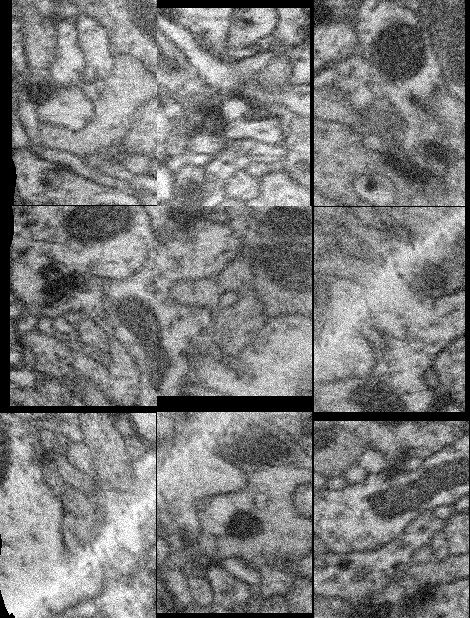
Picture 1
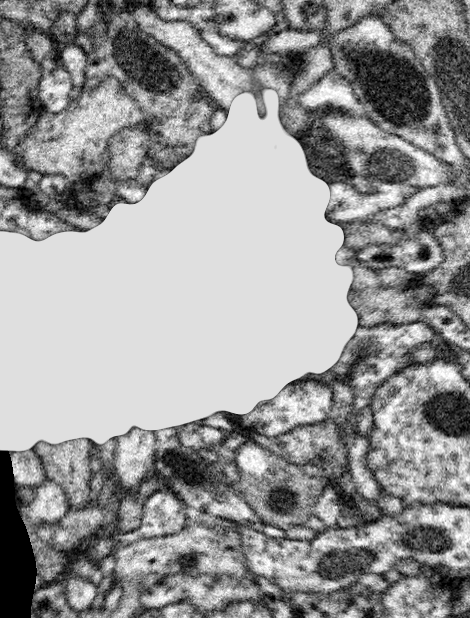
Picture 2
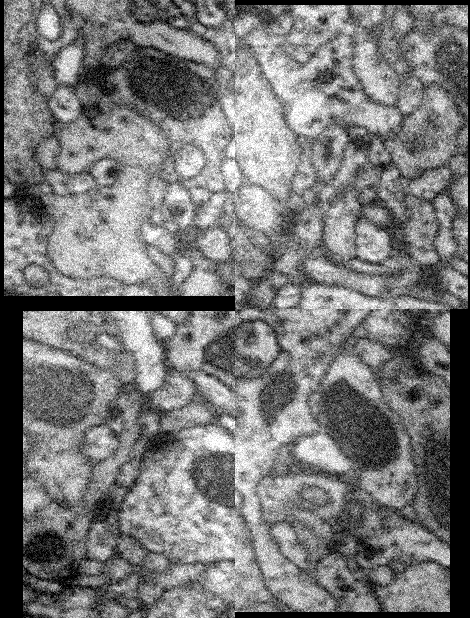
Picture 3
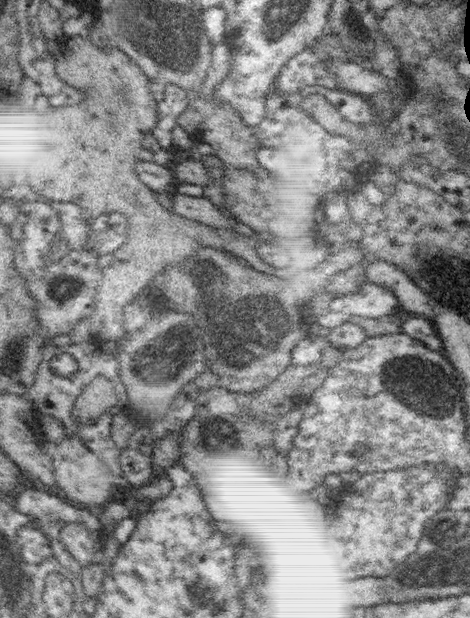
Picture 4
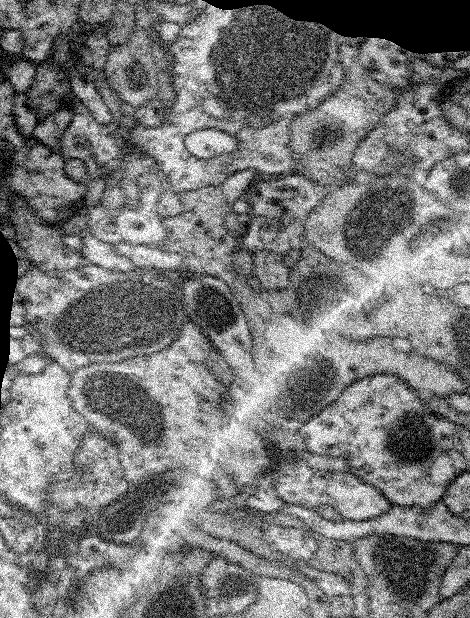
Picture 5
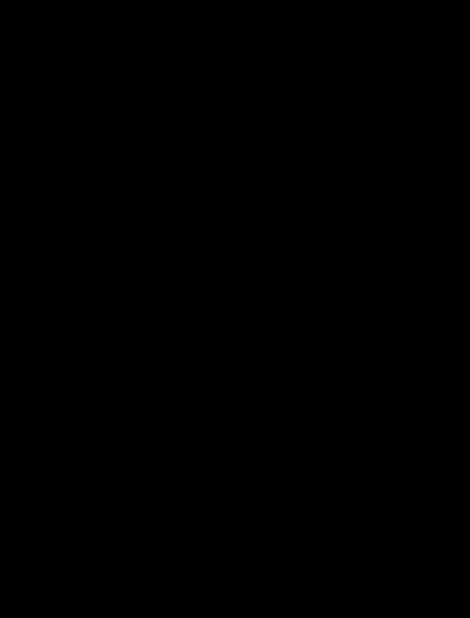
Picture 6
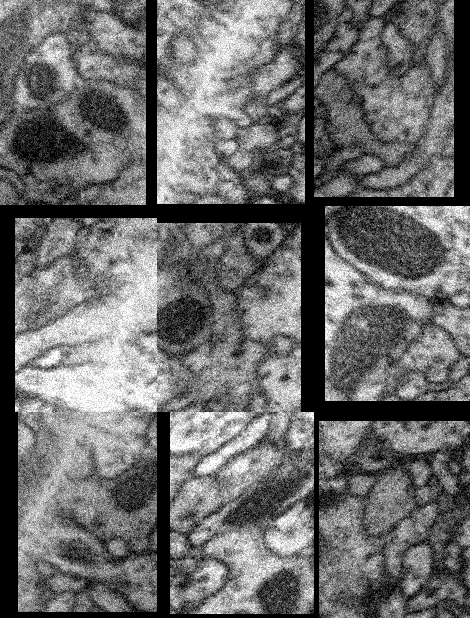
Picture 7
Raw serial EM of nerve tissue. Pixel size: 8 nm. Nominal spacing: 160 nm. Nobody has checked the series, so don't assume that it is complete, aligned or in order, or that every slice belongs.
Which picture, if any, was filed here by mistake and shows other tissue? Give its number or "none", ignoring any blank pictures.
none

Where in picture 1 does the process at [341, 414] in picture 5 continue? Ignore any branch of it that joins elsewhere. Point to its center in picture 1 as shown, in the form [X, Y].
[420, 326]

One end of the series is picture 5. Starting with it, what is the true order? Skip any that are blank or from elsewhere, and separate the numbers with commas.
5, 7, 1, 2, 3, 4

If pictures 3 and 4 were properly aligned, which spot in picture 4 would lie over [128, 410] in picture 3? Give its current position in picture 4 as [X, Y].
[324, 326]

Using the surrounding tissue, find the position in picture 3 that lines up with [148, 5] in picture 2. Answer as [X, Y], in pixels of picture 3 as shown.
[175, 23]

